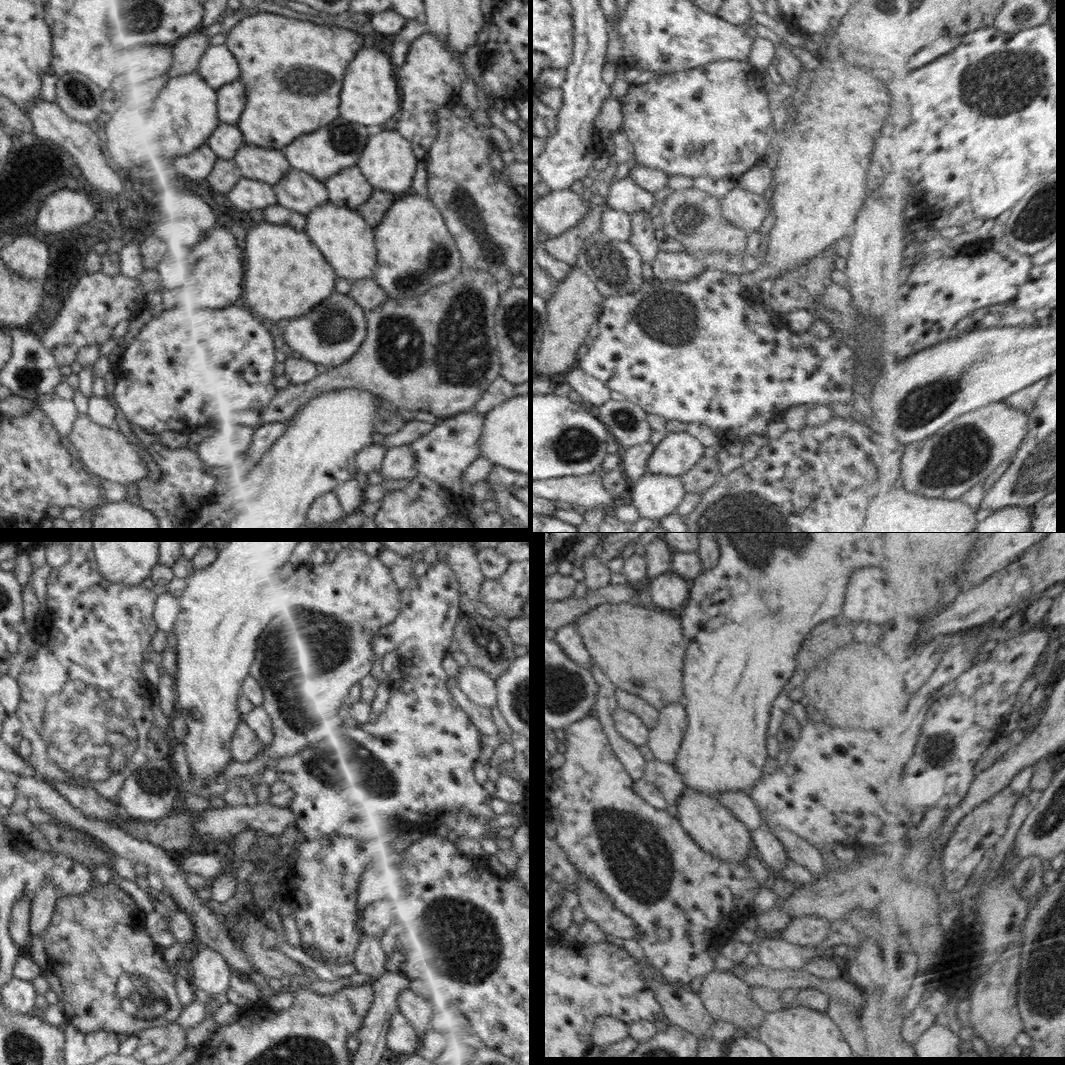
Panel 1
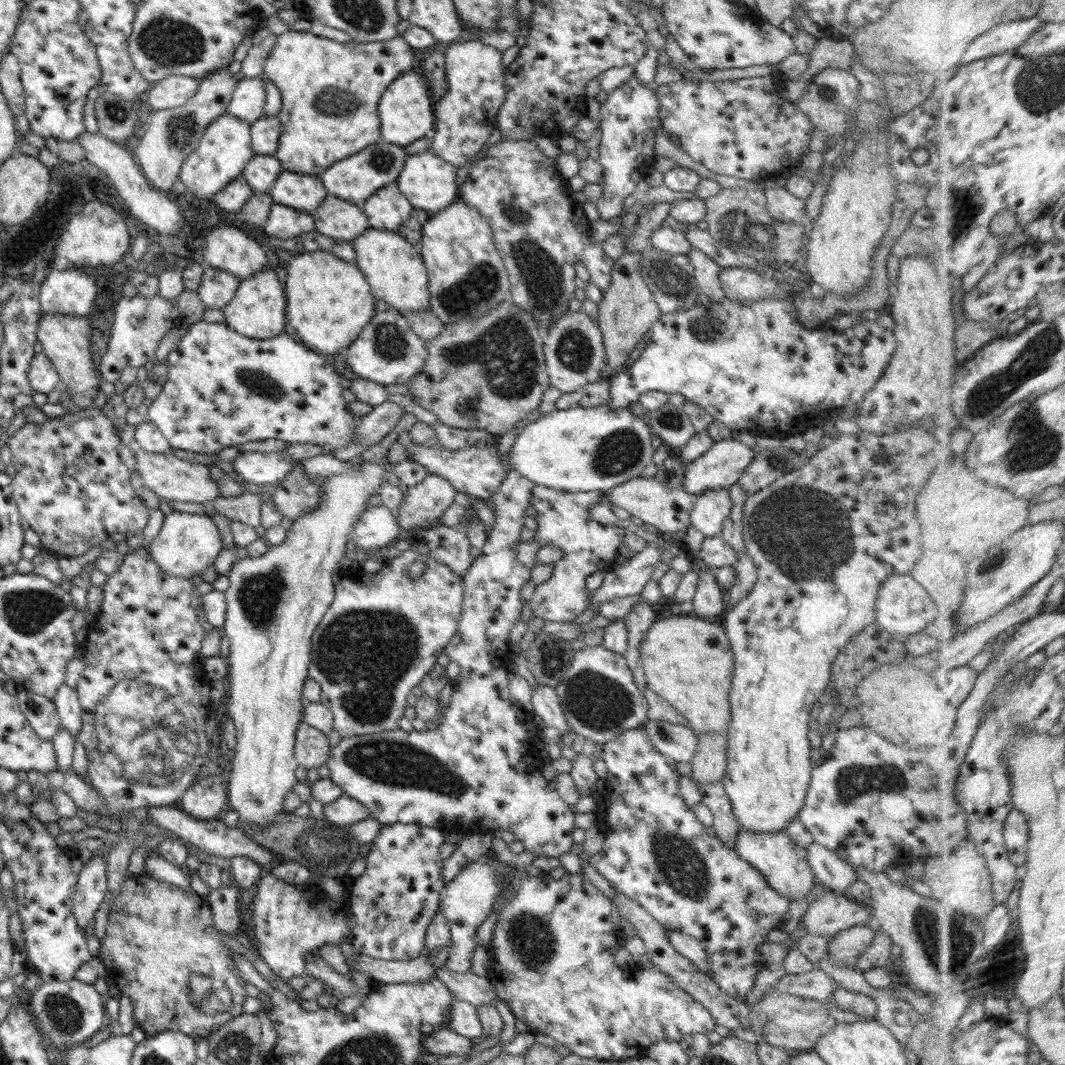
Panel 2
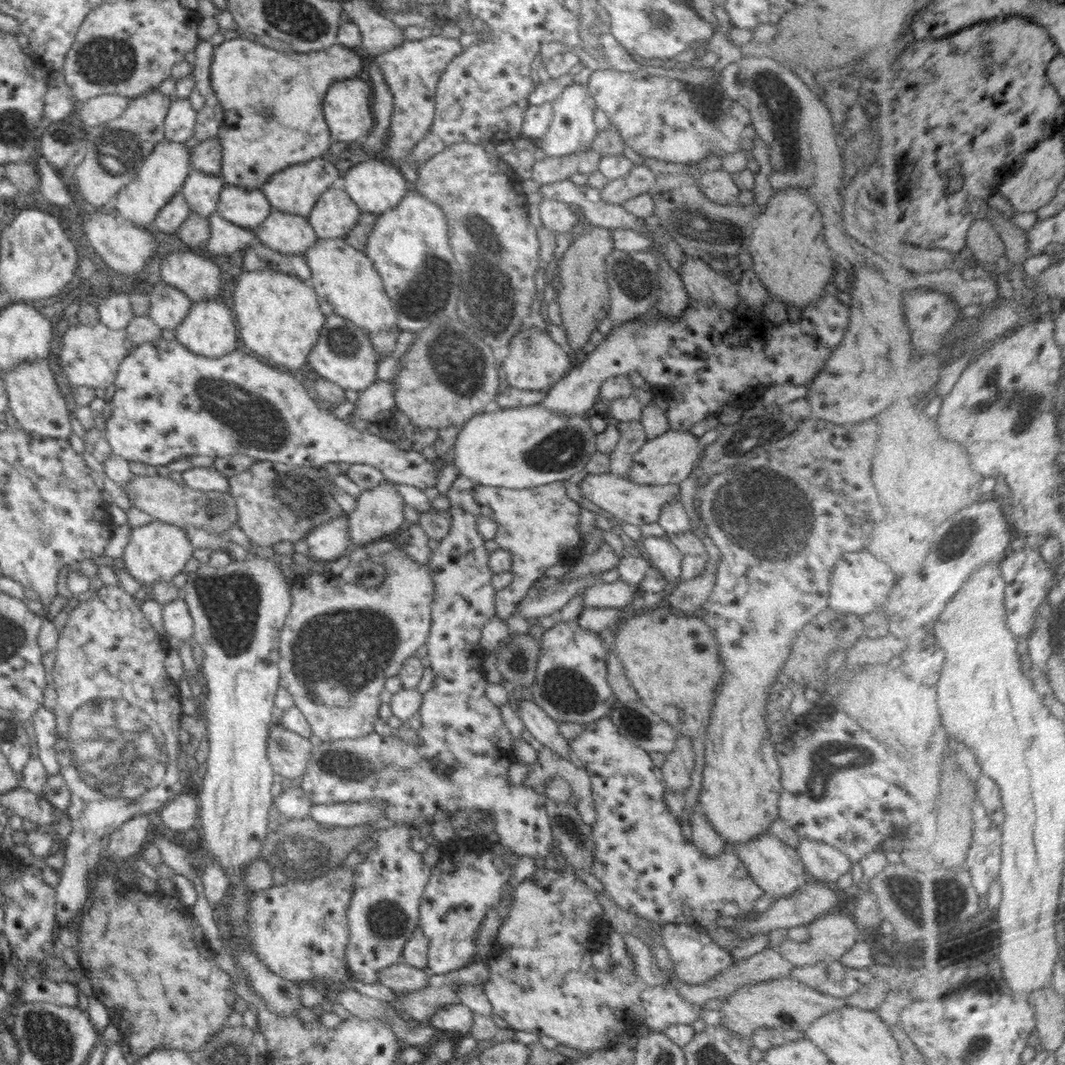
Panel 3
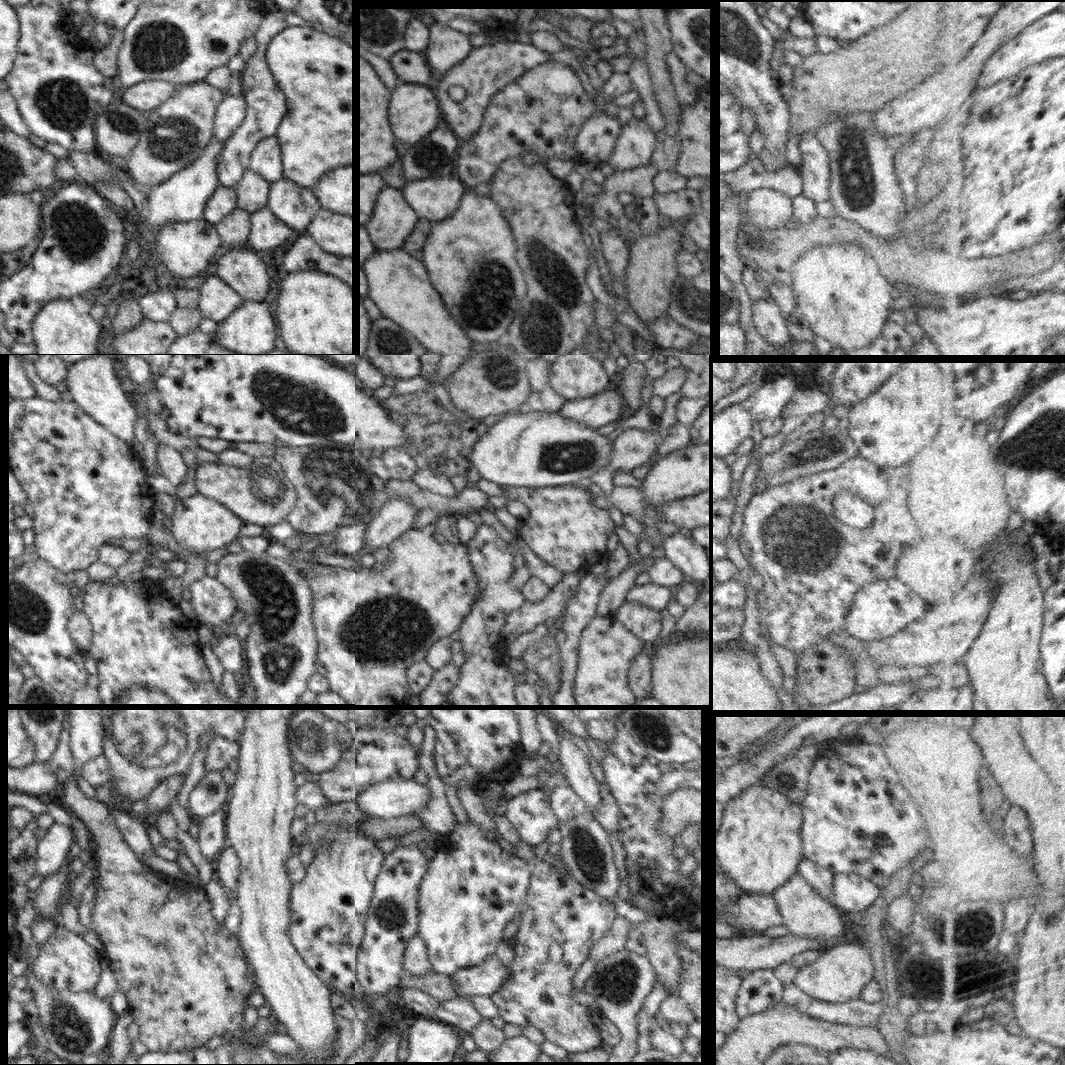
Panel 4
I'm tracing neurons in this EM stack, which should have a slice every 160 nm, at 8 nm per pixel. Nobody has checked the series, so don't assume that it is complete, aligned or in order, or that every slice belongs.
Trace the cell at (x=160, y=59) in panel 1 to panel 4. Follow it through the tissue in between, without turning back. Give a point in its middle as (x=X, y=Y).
(x=148, y=96)

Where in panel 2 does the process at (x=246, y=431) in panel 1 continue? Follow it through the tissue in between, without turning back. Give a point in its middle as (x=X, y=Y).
(x=259, y=468)

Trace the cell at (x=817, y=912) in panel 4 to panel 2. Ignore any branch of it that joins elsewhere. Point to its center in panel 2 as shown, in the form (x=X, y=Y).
(x=785, y=866)

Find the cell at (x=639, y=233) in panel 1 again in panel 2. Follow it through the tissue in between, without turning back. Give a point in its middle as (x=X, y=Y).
(x=707, y=272)

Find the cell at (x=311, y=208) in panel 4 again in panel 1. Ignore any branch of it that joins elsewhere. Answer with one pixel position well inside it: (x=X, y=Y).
(x=270, y=166)

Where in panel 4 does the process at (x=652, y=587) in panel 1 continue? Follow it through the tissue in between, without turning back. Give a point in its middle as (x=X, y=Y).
(x=692, y=559)

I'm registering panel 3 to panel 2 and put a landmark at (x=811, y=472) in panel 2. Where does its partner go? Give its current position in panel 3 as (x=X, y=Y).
(x=771, y=454)

